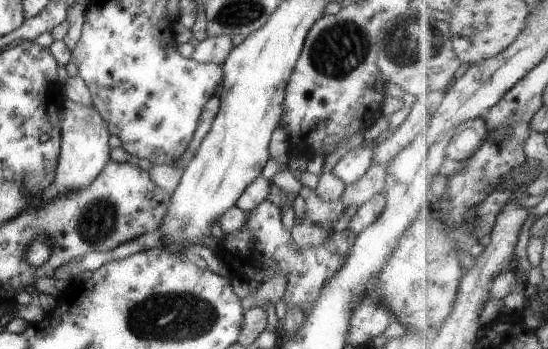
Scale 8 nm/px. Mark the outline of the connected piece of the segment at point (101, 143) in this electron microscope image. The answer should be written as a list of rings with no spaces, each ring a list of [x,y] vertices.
[[[63,98],[61,106],[61,147],[59,155],[57,155],[57,165],[55,165],[55,175],[51,193],[47,199],[53,199],[53,195],[58,193],[75,193],[81,189],[87,189],[87,185],[91,185],[95,177],[99,175],[99,171],[110,160],[110,148],[107,131],[107,123],[101,119],[99,113],[95,111],[92,105],[77,105],[73,101]]]

